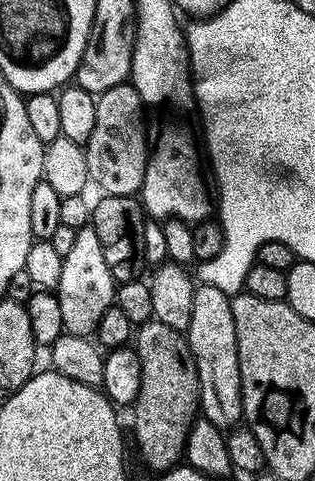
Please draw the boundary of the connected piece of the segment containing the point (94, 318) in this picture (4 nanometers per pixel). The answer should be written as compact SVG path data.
M86 225L72 232L69 248L64 248L62 272L55 294L59 310L63 312L63 325L70 335L92 336L99 325L99 317L115 303L115 282L107 267L104 247L93 226Z

